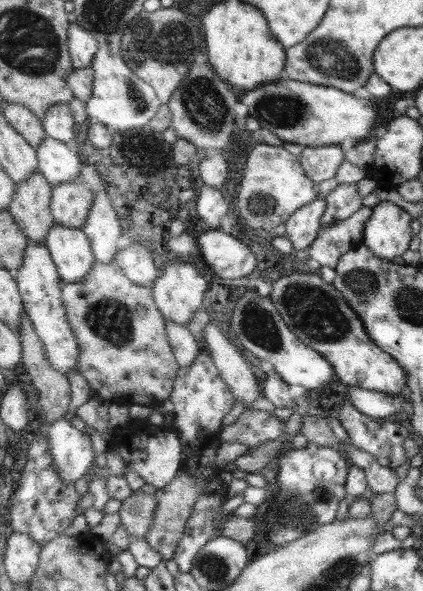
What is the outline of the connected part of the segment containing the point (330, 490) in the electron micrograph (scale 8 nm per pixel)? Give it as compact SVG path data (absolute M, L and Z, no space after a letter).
M314 446L287 448L277 459L276 490L268 509L263 513L263 538L271 546L283 546L335 518L339 502L345 494L345 478L349 467L346 457L337 449Z

